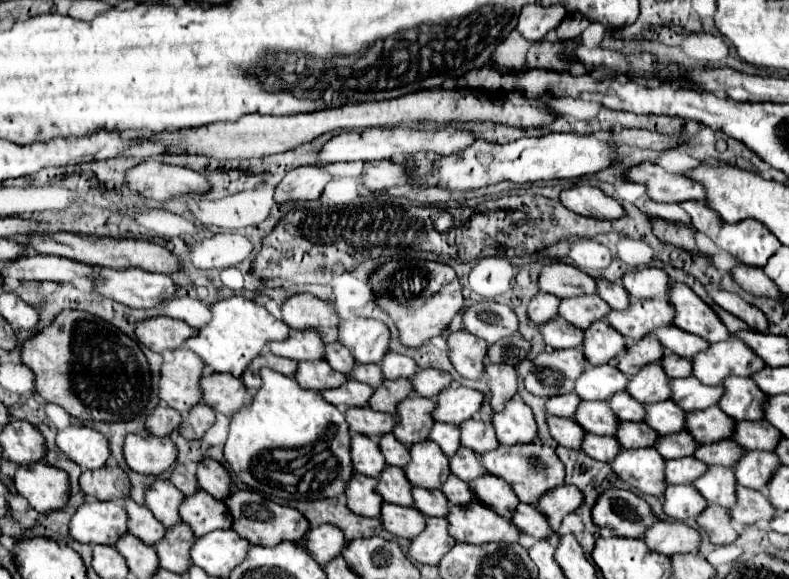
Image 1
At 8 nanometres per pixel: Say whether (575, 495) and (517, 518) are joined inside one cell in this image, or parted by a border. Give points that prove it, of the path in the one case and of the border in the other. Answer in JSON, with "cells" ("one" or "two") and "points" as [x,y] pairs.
{"cells":"two","points":[[535,504],[535,506],[538,508],[538,511],[541,511],[542,515],[546,516],[547,522],[550,524],[550,527],[554,530]]}

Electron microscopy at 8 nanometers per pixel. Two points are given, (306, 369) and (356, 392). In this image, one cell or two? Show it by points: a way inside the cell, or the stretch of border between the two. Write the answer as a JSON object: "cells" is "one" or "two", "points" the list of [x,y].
{"cells":"two","points":[[320,392],[323,390],[330,390],[334,387],[341,387],[344,383],[346,383],[347,380],[349,380],[349,378]]}

